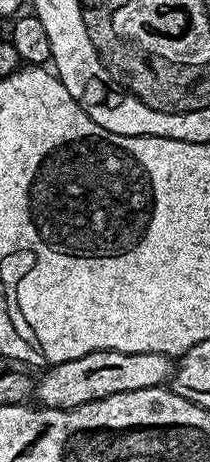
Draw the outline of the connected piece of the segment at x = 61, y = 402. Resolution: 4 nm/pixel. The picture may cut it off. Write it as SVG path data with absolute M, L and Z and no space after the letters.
M99 348L96 352L79 354L67 362L53 363L43 378L37 379L33 397L37 405L47 410L71 410L116 392L136 392L140 388L156 388L169 383L175 363L169 354L156 352L116 352L113 348Z

